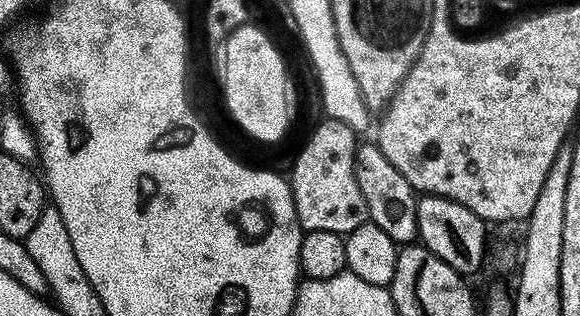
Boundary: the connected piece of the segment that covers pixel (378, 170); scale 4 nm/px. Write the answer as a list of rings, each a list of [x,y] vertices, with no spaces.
[[[374,142],[359,143],[358,150],[354,153],[354,169],[356,182],[360,182],[360,194],[364,194],[369,223],[380,226],[380,230],[384,230],[384,234],[388,234],[388,238],[392,238],[394,244],[405,246],[415,243],[419,239],[417,228],[419,197],[408,182],[408,178],[404,178],[404,174],[400,174],[400,170],[396,170],[396,166],[388,162],[388,158],[384,158],[384,154]]]

